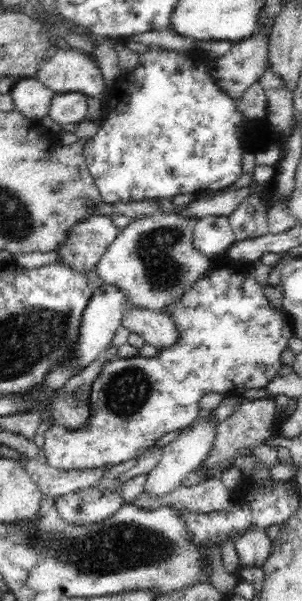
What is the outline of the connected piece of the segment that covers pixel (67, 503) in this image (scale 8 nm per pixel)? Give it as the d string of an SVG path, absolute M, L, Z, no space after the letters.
M98 484L55 498L59 516L71 525L90 525L111 518L125 505L121 487L115 493L103 493Z

